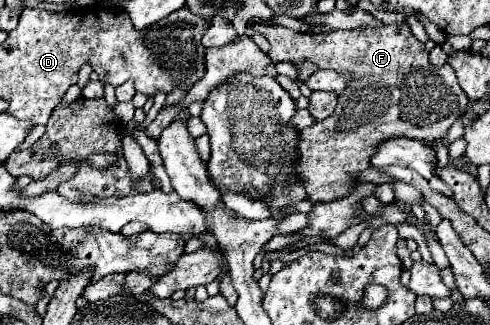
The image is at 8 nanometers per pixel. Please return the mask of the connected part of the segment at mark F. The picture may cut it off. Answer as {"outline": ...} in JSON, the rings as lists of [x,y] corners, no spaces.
{"outline":[[[259,23],[253,25],[257,33],[263,31],[265,39],[271,43],[269,57],[273,61],[291,61],[299,65],[302,82],[307,81],[311,74],[321,69],[341,71],[345,75],[353,75],[353,83],[345,89],[345,95],[339,95],[337,109],[325,121],[315,123],[299,133],[299,159],[297,159],[297,175],[305,181],[307,195],[311,201],[333,201],[349,195],[359,181],[353,179],[355,173],[363,173],[371,167],[369,159],[373,151],[385,141],[397,135],[407,139],[419,139],[423,143],[437,143],[449,145],[447,131],[451,125],[465,115],[469,105],[469,97],[461,91],[455,71],[449,63],[443,67],[435,67],[429,63],[429,53],[425,45],[411,33],[407,23],[393,23],[381,27],[359,27],[359,29],[345,29],[345,31],[331,31],[331,33],[297,33],[285,27],[261,27]]]}

